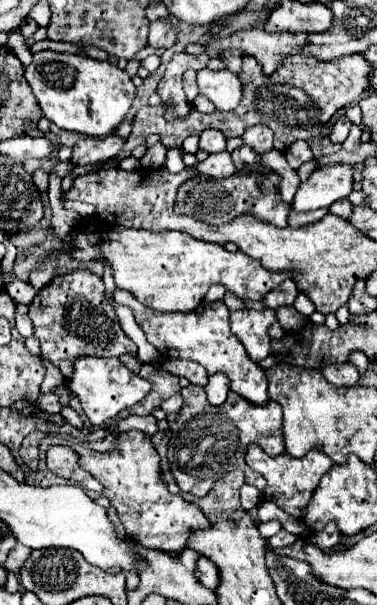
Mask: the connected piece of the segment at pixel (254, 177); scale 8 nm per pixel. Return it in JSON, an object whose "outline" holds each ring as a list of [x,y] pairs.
{"outline":[[[239,171],[237,175],[229,179],[211,179],[205,175],[199,175],[195,179],[185,181],[175,199],[175,211],[183,215],[191,215],[195,219],[203,219],[211,225],[223,225],[231,221],[235,215],[249,213],[255,215],[261,221],[275,223],[279,227],[287,227],[291,203],[283,203],[279,191],[269,191],[267,195],[259,187],[259,173],[257,171]]]}

